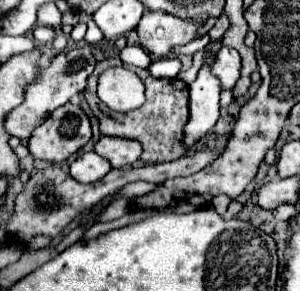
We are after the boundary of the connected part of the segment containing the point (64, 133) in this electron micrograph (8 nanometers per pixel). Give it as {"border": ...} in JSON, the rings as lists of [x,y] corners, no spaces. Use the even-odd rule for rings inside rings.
{"border":[[[72,103],[52,111],[52,115],[32,133],[28,141],[30,155],[36,159],[60,163],[84,147],[92,137],[86,113]]]}

